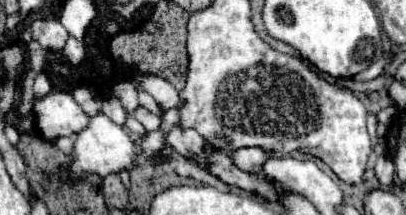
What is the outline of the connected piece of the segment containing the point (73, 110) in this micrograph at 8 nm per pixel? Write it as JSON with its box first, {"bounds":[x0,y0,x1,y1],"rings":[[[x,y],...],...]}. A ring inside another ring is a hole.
{"bounds":[32,90,90,142],"rings":[[[60,90],[34,98],[32,116],[38,134],[46,142],[56,142],[62,136],[78,134],[90,122],[90,118],[74,102],[72,94]]]}

